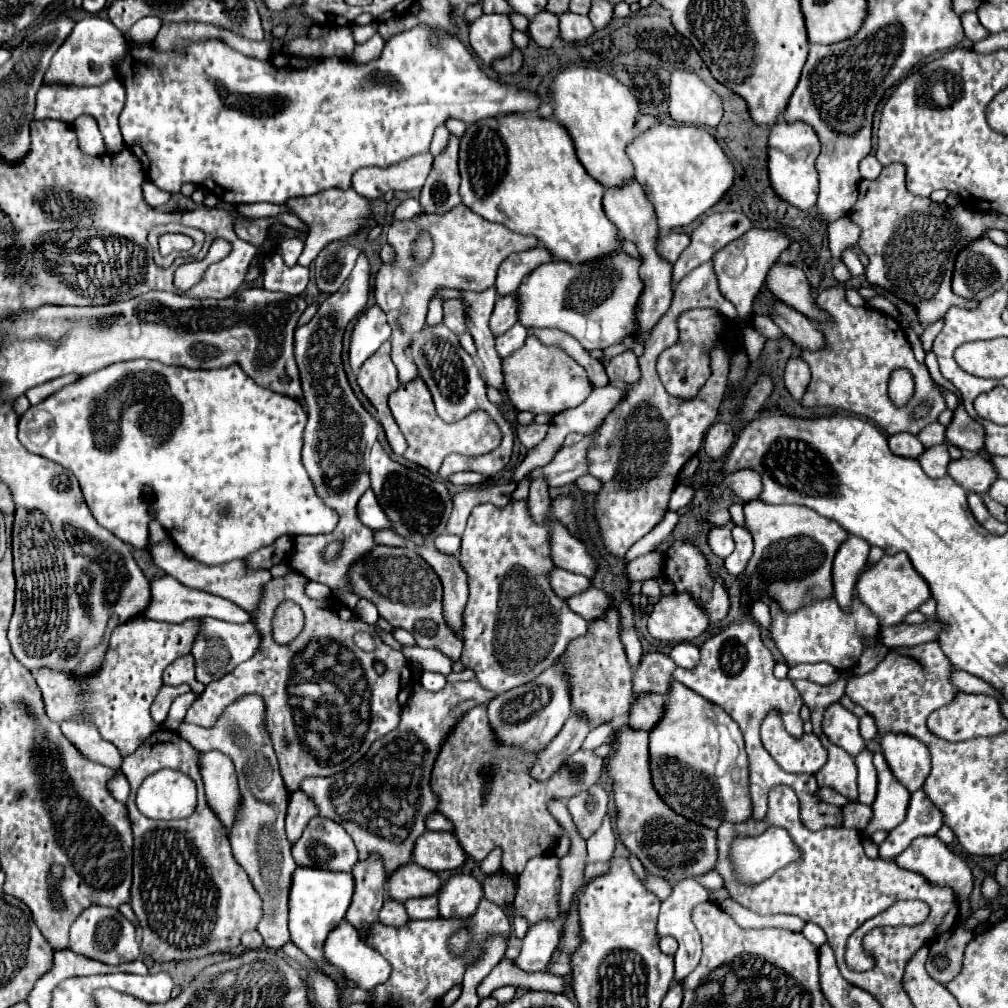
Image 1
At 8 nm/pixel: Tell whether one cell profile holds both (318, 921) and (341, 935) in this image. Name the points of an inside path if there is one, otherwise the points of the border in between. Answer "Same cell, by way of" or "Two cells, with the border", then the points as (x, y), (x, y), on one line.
Two cells, with the border (345, 919), (328, 934), (323, 945), (322, 955), (324, 960), (340, 970), (341, 975), (344, 975), (344, 978), (347, 980)

